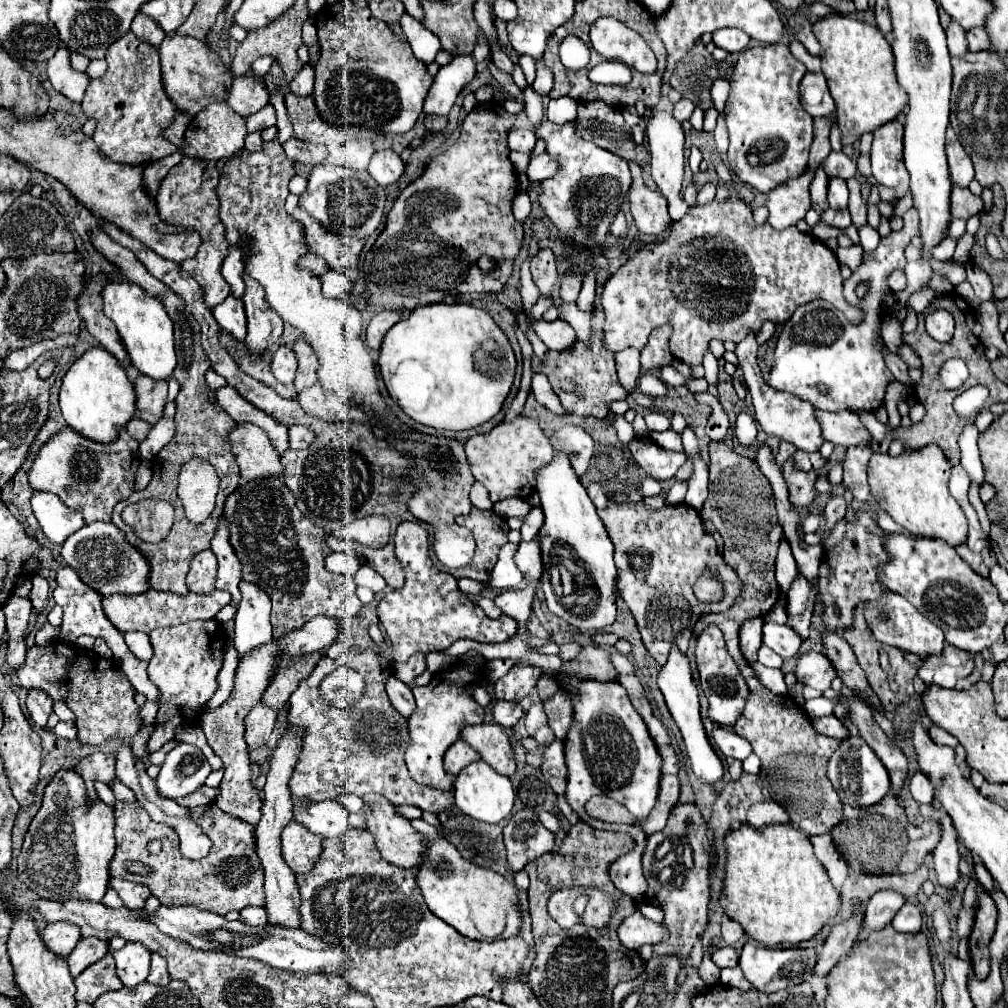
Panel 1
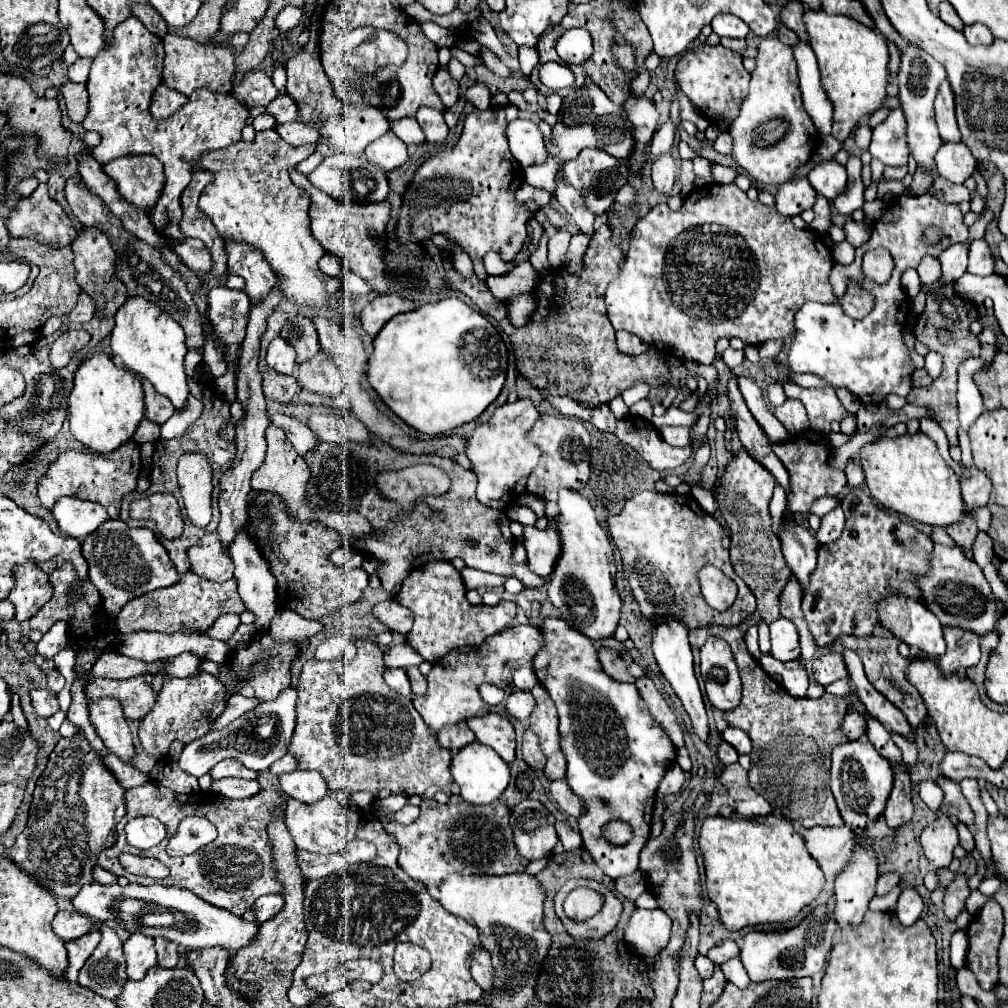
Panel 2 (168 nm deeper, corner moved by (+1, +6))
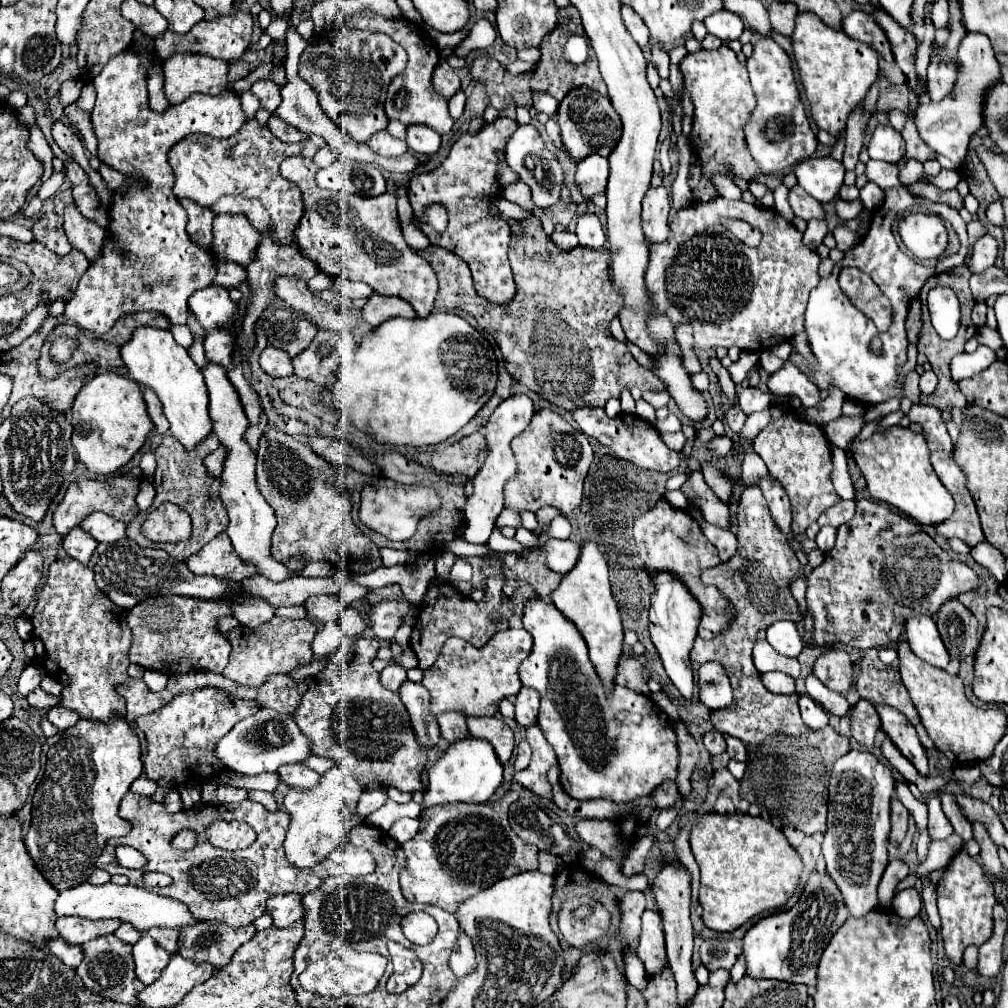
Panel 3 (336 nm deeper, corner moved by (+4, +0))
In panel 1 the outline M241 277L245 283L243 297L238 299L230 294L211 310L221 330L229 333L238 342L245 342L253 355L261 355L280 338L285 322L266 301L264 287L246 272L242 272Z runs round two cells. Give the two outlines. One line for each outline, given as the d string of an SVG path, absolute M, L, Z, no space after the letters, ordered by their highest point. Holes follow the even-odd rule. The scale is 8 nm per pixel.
M246 272L241 277L245 283L241 298L247 319L245 345L253 355L261 355L280 338L285 322L266 301L264 287Z
M230 294L211 310L221 330L229 333L238 342L245 342L247 319L242 299Z

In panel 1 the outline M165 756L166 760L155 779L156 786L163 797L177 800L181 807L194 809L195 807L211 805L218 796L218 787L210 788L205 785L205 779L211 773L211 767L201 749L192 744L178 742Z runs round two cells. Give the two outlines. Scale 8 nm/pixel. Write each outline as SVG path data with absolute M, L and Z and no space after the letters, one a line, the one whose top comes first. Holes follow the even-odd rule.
M178 742L165 756L166 760L160 768L160 773L155 779L156 786L163 797L179 800L180 797L188 796L196 792L196 789L205 784L205 779L211 773L211 767L201 749L192 744Z
M204 784L199 789L196 789L196 792L190 793L185 797L180 797L177 802L181 807L186 807L186 809L211 805L218 796L218 790L218 787L210 788Z

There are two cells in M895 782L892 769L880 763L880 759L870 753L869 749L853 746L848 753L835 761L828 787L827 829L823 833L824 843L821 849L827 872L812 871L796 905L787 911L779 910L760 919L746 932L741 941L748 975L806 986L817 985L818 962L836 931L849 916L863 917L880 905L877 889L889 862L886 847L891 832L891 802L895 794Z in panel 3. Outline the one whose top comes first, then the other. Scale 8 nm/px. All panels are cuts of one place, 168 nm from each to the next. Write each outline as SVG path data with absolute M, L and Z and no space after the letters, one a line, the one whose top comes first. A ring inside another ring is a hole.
M853 746L835 761L829 781L827 829L822 856L827 872L838 885L852 917L863 917L879 906L877 889L889 862L888 842L891 832L891 802L895 794L892 769L870 753Z
M812 871L809 876L796 905L760 919L741 939L748 975L806 986L817 985L818 962L822 952L848 920L850 912L843 894L828 872Z

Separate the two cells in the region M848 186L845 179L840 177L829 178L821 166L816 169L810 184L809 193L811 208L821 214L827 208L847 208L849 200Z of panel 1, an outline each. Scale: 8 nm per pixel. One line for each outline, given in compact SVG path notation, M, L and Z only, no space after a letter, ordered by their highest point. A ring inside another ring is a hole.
M819 166L814 173L814 178L812 178L809 188L811 208L814 208L814 211L819 214L829 208L827 201L828 180L829 177L826 175L824 168Z
M831 177L828 180L827 201L831 209L847 208L849 200L848 186L845 179Z

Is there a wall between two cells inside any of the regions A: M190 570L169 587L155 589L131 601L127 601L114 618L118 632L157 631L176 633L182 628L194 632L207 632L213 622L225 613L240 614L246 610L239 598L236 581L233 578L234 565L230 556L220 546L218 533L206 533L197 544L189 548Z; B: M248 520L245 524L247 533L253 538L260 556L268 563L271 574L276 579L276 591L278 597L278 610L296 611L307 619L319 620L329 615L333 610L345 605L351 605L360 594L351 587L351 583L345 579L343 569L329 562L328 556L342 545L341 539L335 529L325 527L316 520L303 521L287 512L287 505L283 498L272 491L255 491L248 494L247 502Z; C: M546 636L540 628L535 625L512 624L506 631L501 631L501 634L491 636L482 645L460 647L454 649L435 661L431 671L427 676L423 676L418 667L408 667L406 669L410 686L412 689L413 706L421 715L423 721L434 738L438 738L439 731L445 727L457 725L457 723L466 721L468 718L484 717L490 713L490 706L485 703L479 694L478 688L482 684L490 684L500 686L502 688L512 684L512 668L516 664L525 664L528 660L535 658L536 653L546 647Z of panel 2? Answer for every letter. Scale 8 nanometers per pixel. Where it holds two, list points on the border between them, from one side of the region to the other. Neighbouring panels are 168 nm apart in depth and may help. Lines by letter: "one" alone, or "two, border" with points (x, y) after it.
A: two, border (190, 569), (195, 574), (215, 582), (222, 582), (232, 578)
B: one
C: two, border (426, 676), (426, 690), (421, 694), (413, 694)

